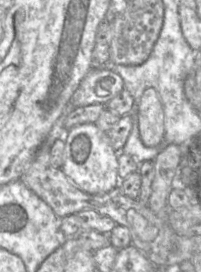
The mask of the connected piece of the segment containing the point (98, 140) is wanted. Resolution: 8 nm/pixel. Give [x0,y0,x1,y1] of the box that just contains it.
[61,123,120,194]

